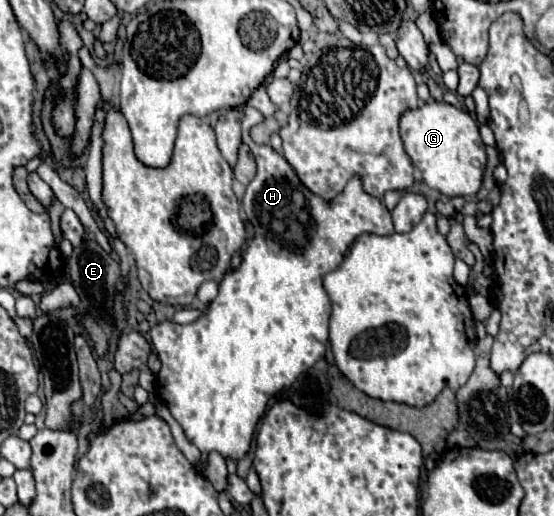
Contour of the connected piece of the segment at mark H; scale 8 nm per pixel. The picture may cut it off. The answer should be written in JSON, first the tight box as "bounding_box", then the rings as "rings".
{"bounding_box":[150,135,394,471],"rings":[[[244,135],[244,141],[248,143],[254,159],[256,159],[256,165],[258,165],[258,171],[254,175],[254,179],[250,181],[250,185],[246,187],[246,193],[244,193],[244,199],[242,199],[242,207],[246,211],[246,217],[252,221],[254,225],[254,239],[246,239],[246,251],[244,251],[244,259],[240,263],[240,267],[236,271],[228,271],[224,275],[224,279],[220,281],[220,289],[218,289],[218,297],[212,301],[208,313],[204,317],[198,317],[194,323],[190,325],[174,325],[172,321],[164,321],[160,325],[156,325],[150,335],[152,335],[152,345],[158,353],[158,359],[162,363],[160,371],[158,371],[158,381],[156,381],[156,393],[162,397],[162,401],[166,403],[166,407],[170,409],[172,417],[182,425],[182,429],[186,431],[186,437],[192,445],[196,445],[200,449],[200,459],[196,463],[196,471],[204,471],[206,465],[208,465],[208,453],[210,451],[218,451],[222,457],[226,459],[232,459],[232,461],[240,461],[248,449],[250,449],[250,443],[252,443],[252,435],[254,435],[254,427],[258,423],[258,419],[264,415],[266,411],[266,403],[272,395],[280,393],[282,389],[290,387],[298,375],[306,369],[310,369],[320,357],[324,357],[326,353],[326,341],[328,341],[328,319],[330,319],[330,299],[322,287],[322,279],[326,273],[334,271],[336,267],[340,267],[340,263],[344,261],[344,253],[348,251],[348,247],[352,245],[352,241],[362,235],[362,233],[376,233],[376,235],[392,235],[394,233],[394,227],[392,227],[392,217],[390,217],[390,211],[382,205],[380,199],[364,193],[362,189],[362,183],[358,177],[350,179],[348,185],[344,187],[342,195],[338,195],[332,203],[324,203],[318,195],[312,195],[298,179],[296,179],[296,173],[292,171],[292,167],[288,167],[288,163],[284,163],[284,157],[274,153],[272,149],[260,149],[260,145],[256,145],[254,141],[250,141],[246,135]]]}

